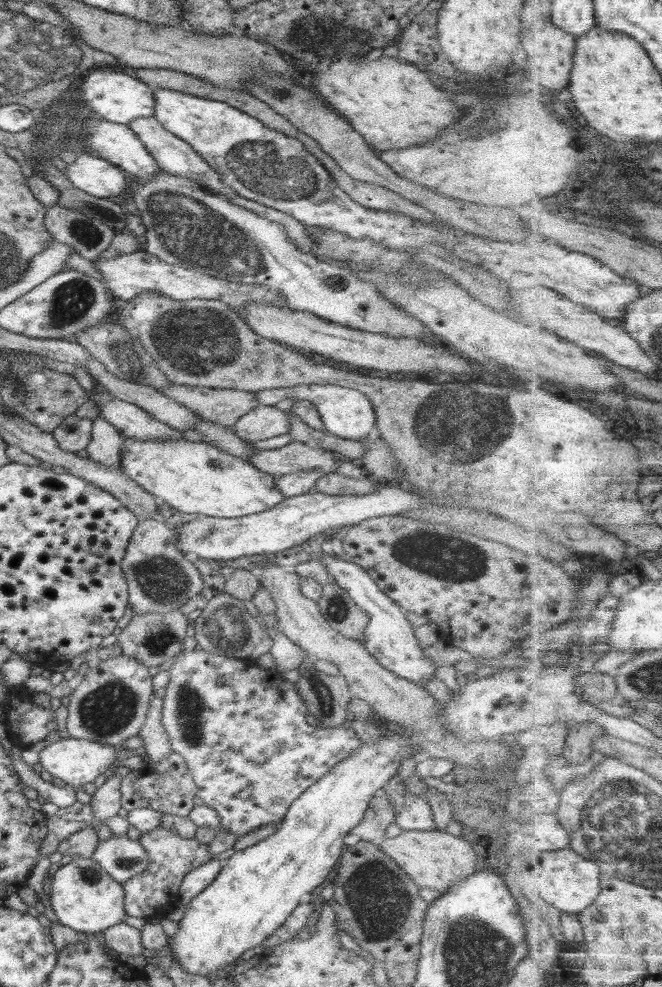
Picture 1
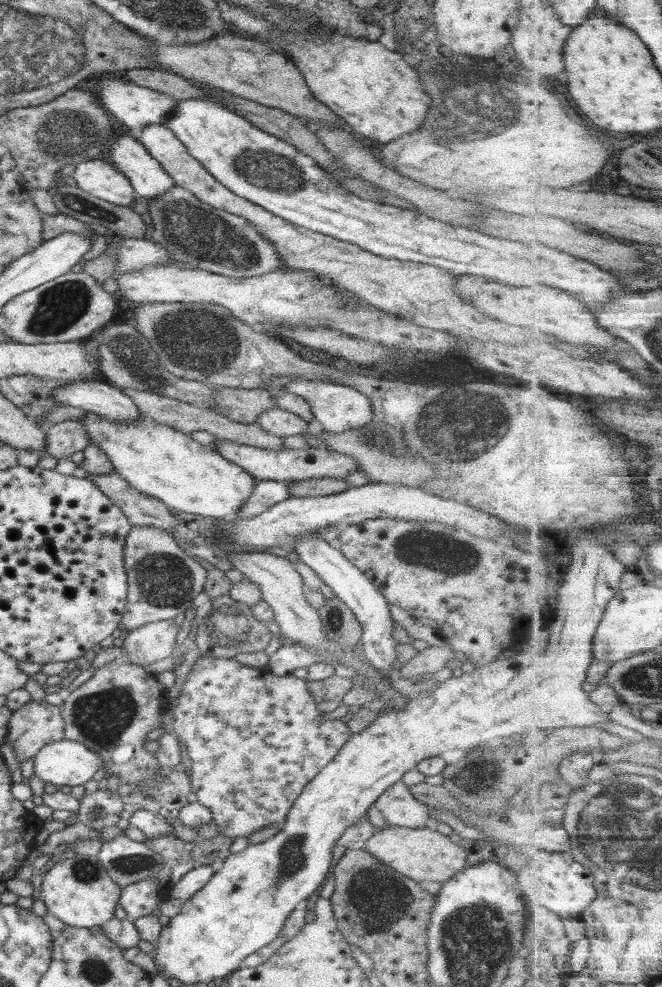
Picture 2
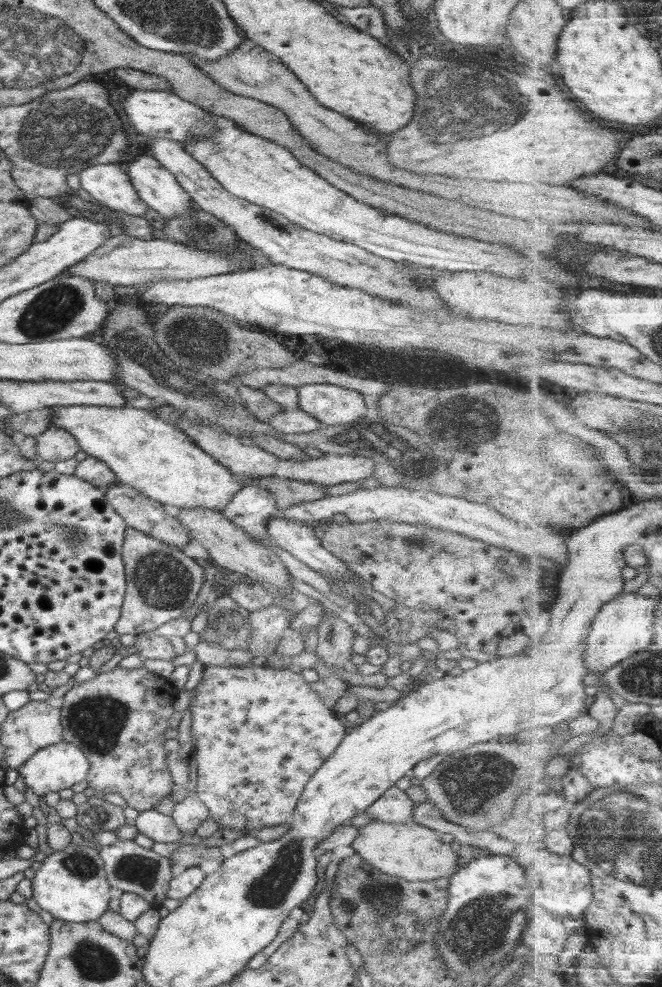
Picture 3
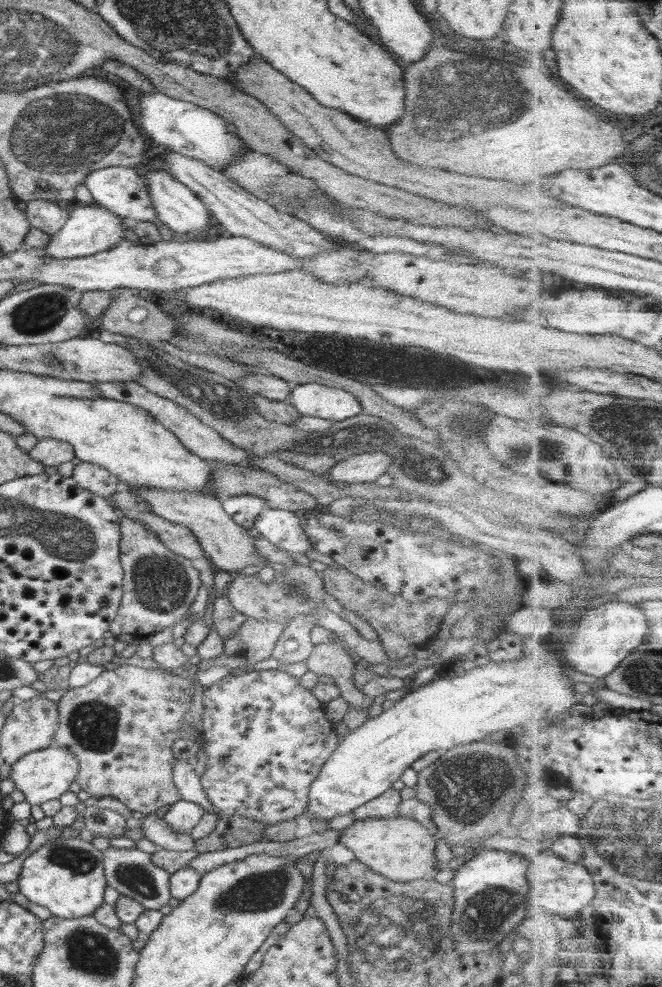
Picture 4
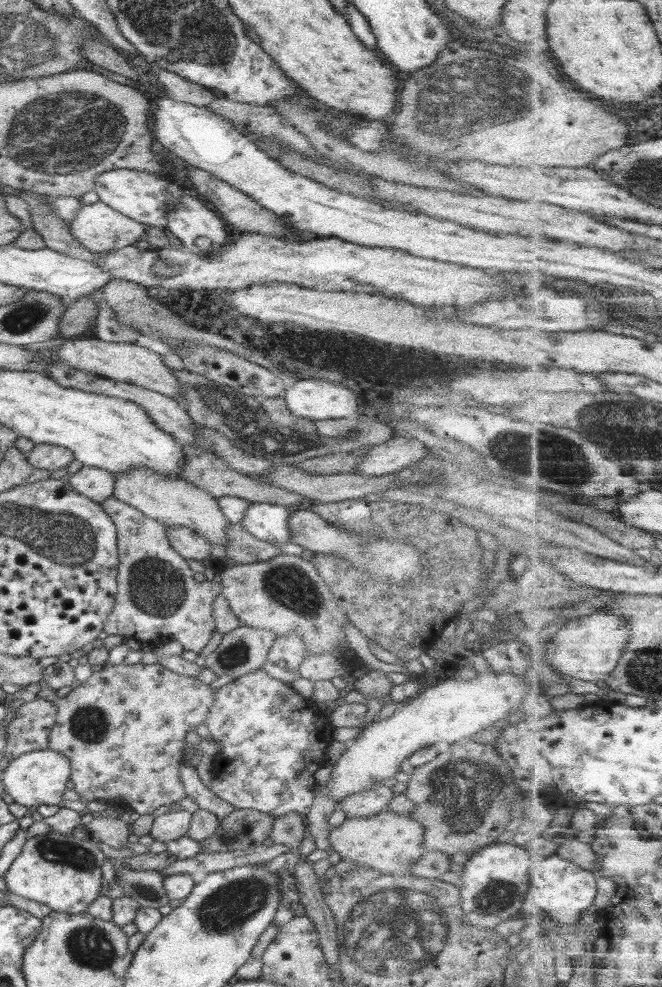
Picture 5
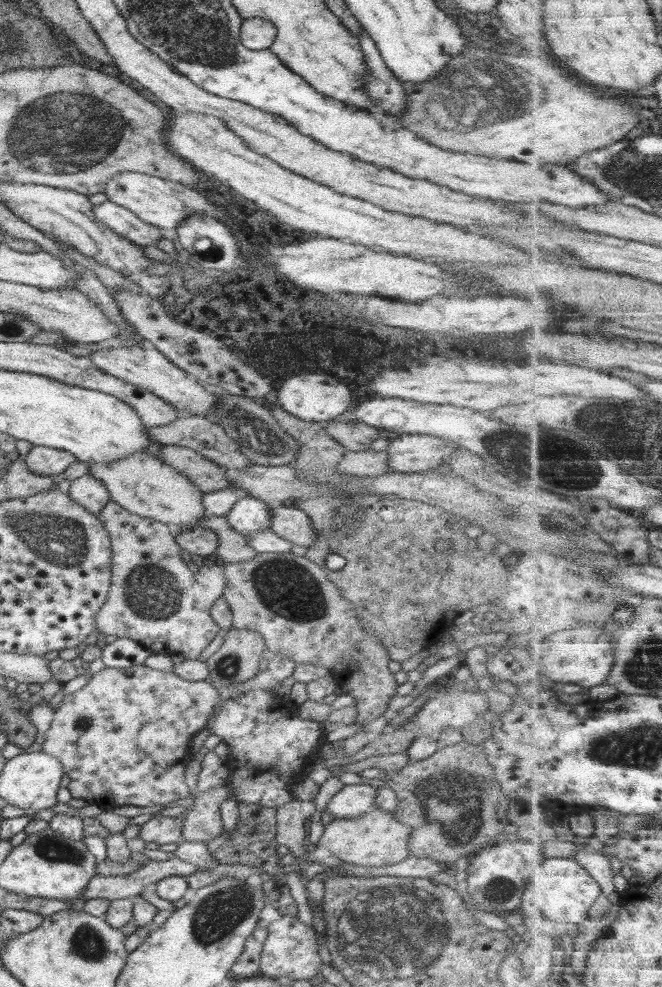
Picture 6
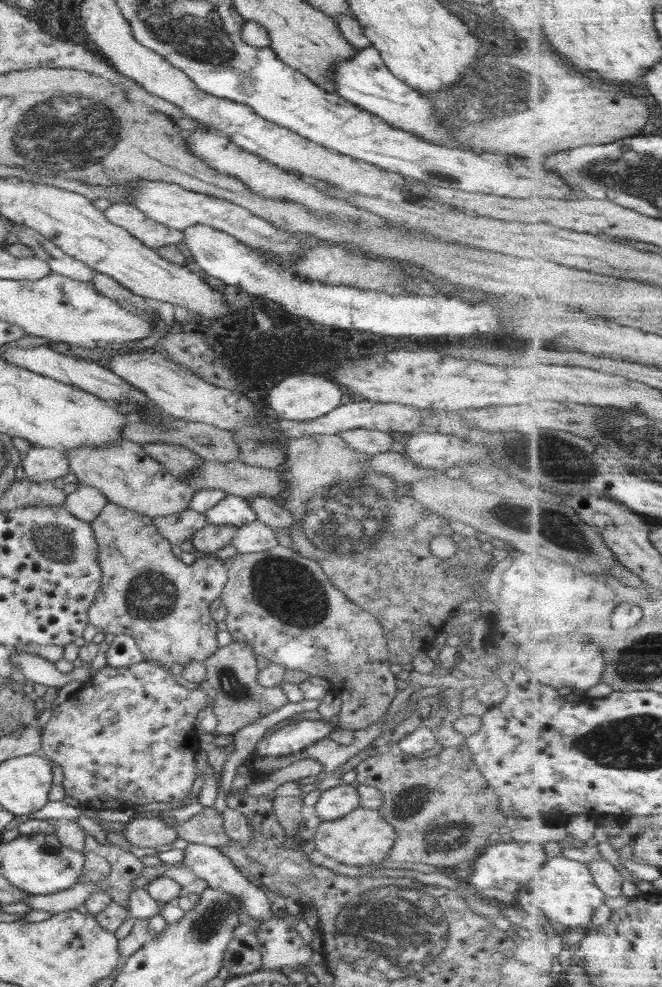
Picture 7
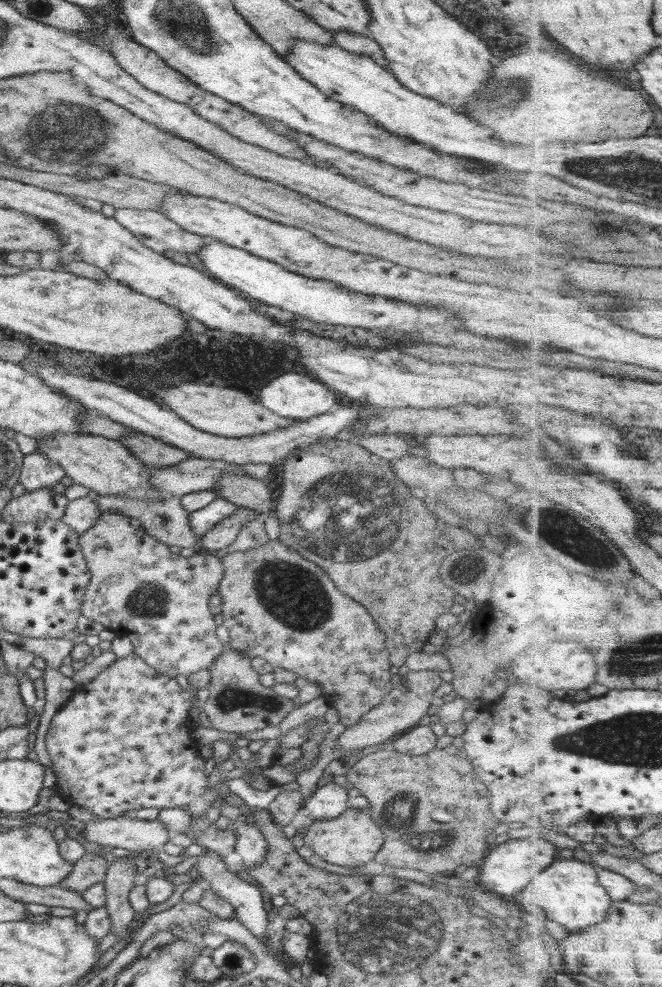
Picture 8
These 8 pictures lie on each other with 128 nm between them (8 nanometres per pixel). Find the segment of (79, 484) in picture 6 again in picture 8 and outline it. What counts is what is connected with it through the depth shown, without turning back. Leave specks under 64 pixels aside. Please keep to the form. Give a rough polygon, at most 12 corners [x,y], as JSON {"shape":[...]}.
{"shape":[[95,495],[70,501],[61,518],[80,535],[101,515]]}

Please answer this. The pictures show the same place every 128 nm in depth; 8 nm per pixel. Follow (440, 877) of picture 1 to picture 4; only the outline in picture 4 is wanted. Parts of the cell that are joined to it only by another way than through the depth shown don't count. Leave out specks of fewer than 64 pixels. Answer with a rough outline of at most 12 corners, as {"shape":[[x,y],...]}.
{"shape":[[356,819],[339,843],[394,881],[438,872],[416,820]]}

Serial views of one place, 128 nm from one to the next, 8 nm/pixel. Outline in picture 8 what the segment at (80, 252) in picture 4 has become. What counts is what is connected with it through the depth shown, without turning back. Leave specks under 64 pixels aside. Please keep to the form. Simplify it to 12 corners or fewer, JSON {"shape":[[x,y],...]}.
{"shape":[[162,211],[113,217],[154,252],[196,254],[203,237]]}

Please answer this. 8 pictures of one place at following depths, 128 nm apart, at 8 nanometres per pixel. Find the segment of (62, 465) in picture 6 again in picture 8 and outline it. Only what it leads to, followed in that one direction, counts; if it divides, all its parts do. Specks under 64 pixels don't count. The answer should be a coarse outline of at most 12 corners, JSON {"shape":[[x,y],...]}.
{"shape":[[38,452],[23,455],[19,483],[52,489],[65,470]]}

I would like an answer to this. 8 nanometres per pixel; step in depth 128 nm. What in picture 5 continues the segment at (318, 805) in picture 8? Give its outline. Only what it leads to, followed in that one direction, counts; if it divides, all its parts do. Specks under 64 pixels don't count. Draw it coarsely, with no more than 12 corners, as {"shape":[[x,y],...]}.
{"shape":[[386,786],[350,794],[338,804],[347,817],[387,810],[396,794]]}

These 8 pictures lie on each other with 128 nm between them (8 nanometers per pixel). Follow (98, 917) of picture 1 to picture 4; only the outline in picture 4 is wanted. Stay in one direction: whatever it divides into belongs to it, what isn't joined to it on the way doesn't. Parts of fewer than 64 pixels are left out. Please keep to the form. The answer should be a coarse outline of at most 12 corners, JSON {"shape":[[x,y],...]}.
{"shape":[[47,841],[22,863],[20,894],[54,916],[105,903],[103,852]]}

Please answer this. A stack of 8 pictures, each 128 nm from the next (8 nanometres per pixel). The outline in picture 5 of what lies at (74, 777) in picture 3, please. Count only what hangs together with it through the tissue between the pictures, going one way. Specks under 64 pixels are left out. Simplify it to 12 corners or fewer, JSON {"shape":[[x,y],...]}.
{"shape":[[45,749],[3,772],[4,791],[25,807],[61,807],[72,767]]}

